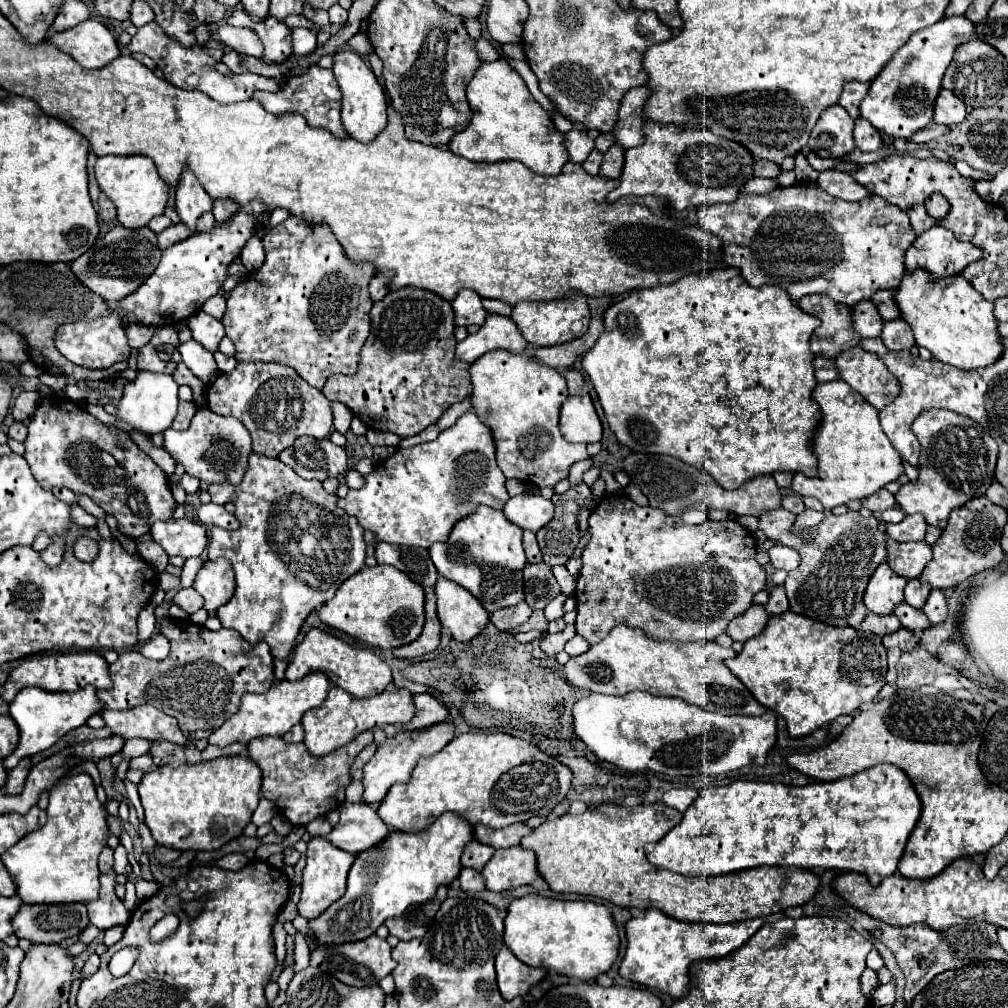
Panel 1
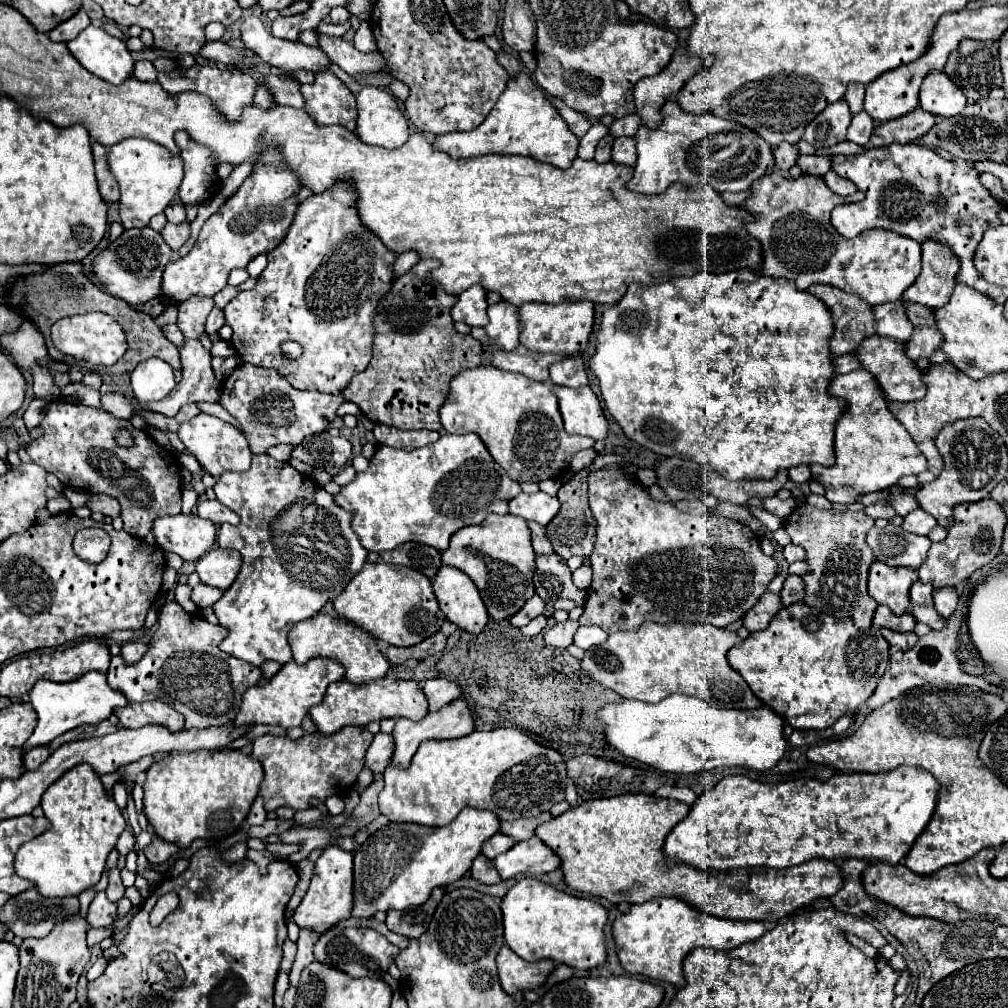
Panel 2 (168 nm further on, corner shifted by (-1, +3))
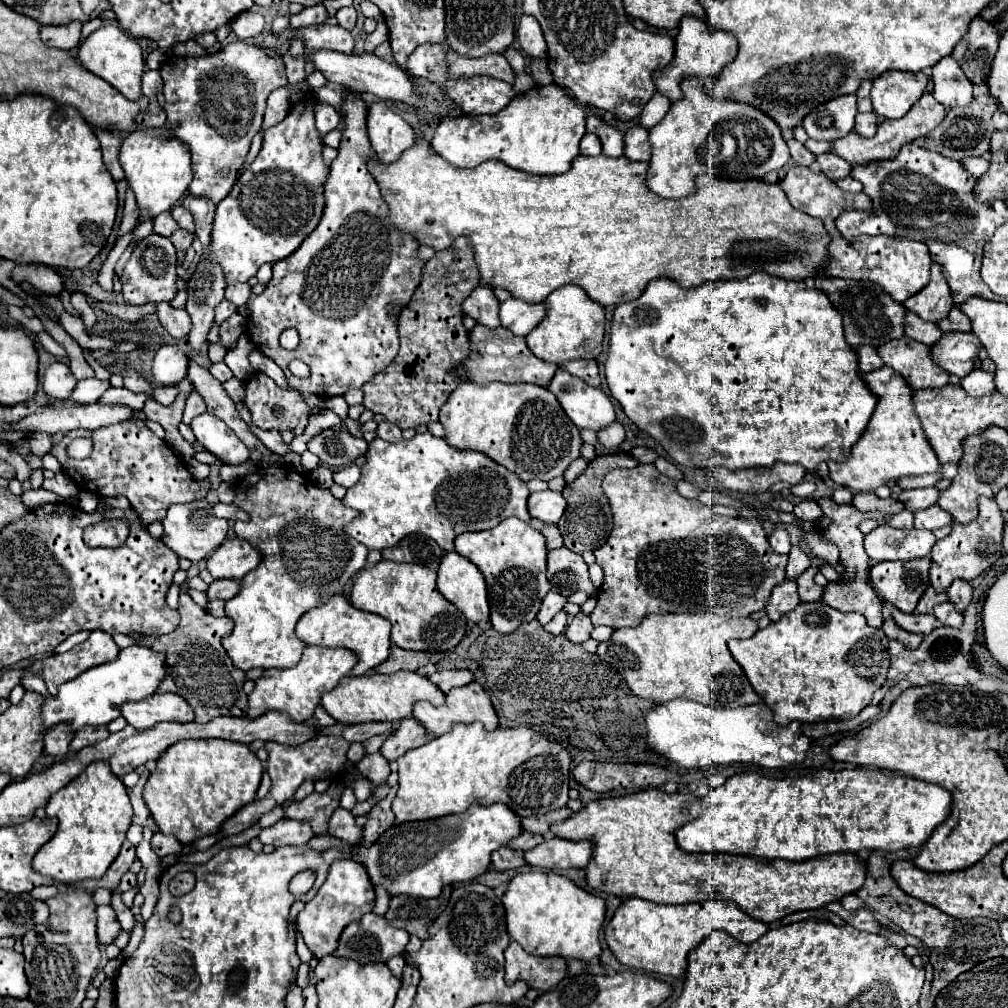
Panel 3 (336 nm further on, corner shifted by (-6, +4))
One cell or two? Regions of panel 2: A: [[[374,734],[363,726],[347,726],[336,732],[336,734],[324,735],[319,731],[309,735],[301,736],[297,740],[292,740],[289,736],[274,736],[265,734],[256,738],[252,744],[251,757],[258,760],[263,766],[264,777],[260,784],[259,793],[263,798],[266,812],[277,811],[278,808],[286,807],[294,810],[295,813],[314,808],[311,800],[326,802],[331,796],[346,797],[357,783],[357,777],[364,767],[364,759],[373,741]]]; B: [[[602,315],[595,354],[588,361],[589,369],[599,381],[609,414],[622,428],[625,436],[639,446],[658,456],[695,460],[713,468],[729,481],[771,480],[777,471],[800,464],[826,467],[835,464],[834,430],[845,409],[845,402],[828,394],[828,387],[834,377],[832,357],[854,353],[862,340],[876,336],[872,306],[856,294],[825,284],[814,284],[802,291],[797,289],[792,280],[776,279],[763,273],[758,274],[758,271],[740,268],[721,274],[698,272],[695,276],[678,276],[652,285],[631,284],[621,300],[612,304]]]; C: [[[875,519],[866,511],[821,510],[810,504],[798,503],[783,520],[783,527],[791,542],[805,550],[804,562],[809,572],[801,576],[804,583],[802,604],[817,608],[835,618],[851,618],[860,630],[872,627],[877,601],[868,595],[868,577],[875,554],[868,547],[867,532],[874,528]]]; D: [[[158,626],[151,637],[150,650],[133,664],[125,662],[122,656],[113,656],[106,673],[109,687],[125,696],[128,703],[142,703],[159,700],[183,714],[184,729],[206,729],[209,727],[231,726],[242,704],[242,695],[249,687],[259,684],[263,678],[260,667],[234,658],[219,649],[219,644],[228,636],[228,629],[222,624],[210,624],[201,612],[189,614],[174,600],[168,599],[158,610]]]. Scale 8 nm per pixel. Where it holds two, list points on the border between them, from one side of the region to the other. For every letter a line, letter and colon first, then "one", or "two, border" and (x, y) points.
A: one
B: two, border (805, 291), (814, 295), (831, 315), (833, 331), (828, 339), (828, 347), (832, 356)
C: one
D: one

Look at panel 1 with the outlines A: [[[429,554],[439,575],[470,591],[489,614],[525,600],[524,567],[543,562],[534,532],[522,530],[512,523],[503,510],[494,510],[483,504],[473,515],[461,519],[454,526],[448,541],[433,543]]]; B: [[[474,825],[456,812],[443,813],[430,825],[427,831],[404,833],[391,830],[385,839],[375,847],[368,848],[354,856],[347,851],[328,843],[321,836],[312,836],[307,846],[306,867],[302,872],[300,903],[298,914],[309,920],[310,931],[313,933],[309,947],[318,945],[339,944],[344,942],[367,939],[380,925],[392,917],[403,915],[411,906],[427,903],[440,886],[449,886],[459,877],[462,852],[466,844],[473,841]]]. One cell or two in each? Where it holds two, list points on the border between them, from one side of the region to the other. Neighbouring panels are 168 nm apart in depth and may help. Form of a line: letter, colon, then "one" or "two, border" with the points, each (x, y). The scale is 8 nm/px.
A: two, border (523, 530), (522, 545), (527, 563)
B: two, border (355, 856), (347, 872), (344, 893), (316, 918), (309, 920)

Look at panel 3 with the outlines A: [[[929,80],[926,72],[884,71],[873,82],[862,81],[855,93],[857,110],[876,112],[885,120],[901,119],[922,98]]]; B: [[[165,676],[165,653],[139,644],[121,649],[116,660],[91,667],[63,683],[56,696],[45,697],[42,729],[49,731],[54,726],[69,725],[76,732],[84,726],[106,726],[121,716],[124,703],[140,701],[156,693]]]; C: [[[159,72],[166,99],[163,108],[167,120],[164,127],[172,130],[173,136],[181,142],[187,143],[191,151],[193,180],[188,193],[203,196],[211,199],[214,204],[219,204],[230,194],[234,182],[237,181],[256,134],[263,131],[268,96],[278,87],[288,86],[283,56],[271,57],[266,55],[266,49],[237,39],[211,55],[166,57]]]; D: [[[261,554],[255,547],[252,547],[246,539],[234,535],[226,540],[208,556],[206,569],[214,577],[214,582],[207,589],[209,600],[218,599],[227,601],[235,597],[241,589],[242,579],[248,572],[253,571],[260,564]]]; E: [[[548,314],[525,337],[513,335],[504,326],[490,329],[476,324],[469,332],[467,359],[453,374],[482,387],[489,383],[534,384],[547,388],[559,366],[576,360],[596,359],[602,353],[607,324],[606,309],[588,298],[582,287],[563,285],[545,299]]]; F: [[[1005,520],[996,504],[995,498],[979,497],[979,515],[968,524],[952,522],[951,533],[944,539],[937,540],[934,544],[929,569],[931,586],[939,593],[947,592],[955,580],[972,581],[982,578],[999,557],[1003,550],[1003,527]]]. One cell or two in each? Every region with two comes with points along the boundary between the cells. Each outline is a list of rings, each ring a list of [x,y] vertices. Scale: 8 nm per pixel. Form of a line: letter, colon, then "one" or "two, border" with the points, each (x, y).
A: two, border (872, 82), (869, 99), (873, 111)
B: one
C: one
D: two, border (241, 579), (218, 578), (214, 580)
E: two, border (525, 337), (525, 342), (533, 354), (547, 362), (554, 362), (558, 366)
F: one

